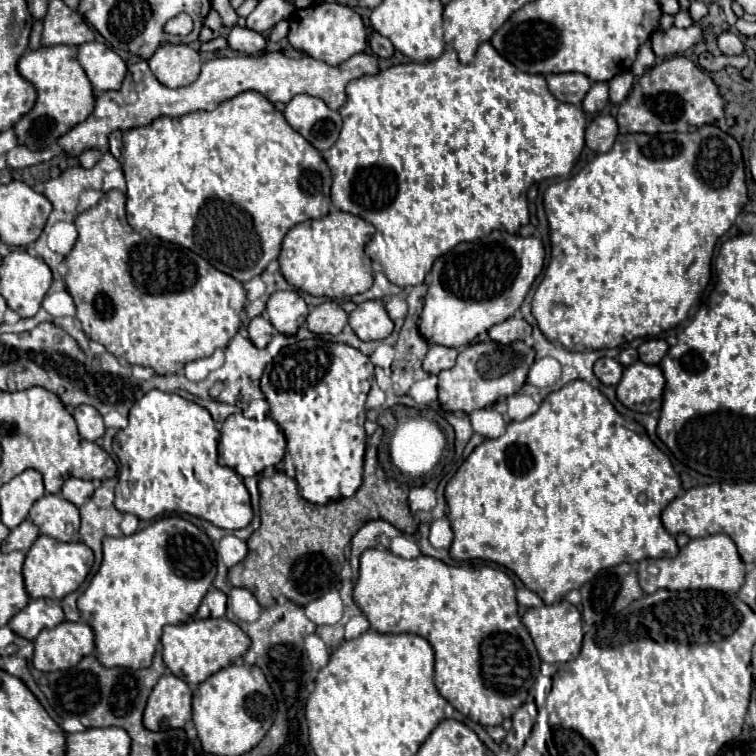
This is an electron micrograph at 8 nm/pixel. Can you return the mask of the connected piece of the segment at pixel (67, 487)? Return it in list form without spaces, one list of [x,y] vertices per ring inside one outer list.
[[[70,477],[68,481],[64,481],[62,485],[62,497],[70,503],[74,503],[76,507],[84,505],[92,493],[94,493],[94,485],[90,481],[84,481],[84,479],[76,479],[76,477]]]

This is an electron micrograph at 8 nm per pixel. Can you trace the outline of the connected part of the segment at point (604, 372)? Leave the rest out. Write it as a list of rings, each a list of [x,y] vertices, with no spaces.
[[[602,357],[594,365],[594,373],[604,385],[616,385],[622,377],[622,371],[624,367],[616,359],[610,359],[610,357]]]

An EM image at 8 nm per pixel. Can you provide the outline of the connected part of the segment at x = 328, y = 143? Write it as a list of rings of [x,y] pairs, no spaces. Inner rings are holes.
[[[306,93],[296,95],[290,103],[286,103],[284,117],[290,127],[298,131],[318,151],[330,149],[342,129],[340,113],[328,109],[322,99]]]

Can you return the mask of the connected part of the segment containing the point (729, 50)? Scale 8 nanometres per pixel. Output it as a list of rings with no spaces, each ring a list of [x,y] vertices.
[[[724,31],[720,37],[718,37],[718,47],[724,55],[740,55],[744,51],[744,45],[742,41],[730,33],[730,31]]]

